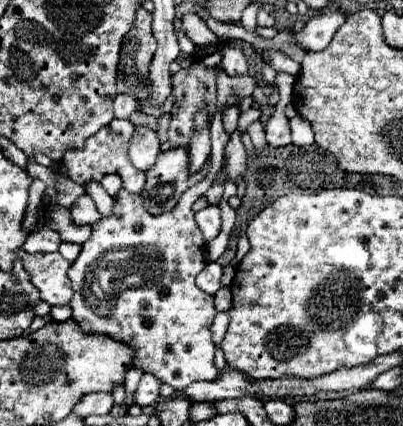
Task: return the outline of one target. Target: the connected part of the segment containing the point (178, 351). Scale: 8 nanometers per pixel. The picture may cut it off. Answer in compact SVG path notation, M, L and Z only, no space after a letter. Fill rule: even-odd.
M216 66L218 74L218 102L216 102L216 114L210 124L210 134L212 134L212 154L210 154L210 170L208 174L196 182L192 188L188 188L180 202L176 204L174 210L164 212L160 216L152 216L144 204L140 194L132 194L128 190L120 190L120 196L114 202L114 214L108 218L102 218L98 224L92 226L92 238L82 246L82 252L78 260L70 266L68 276L72 280L74 296L70 300L72 306L72 320L80 324L80 328L88 334L106 334L134 350L134 368L140 368L142 372L150 372L162 382L170 384L174 390L182 390L192 382L198 380L216 380L218 370L214 366L214 344L212 344L212 332L210 326L214 322L216 310L214 310L214 298L204 294L196 284L198 272L206 266L204 262L204 250L202 250L202 232L194 220L192 204L198 200L198 196L206 194L208 188L212 186L214 178L222 170L224 162L224 148L230 140L230 134L226 134L222 126L222 108L228 104L230 96L252 96L252 90L256 86L256 80L250 78L248 74L230 78L224 74L220 66ZM116 286L136 286L136 288L126 288L122 290L116 300L114 300L114 290Z

